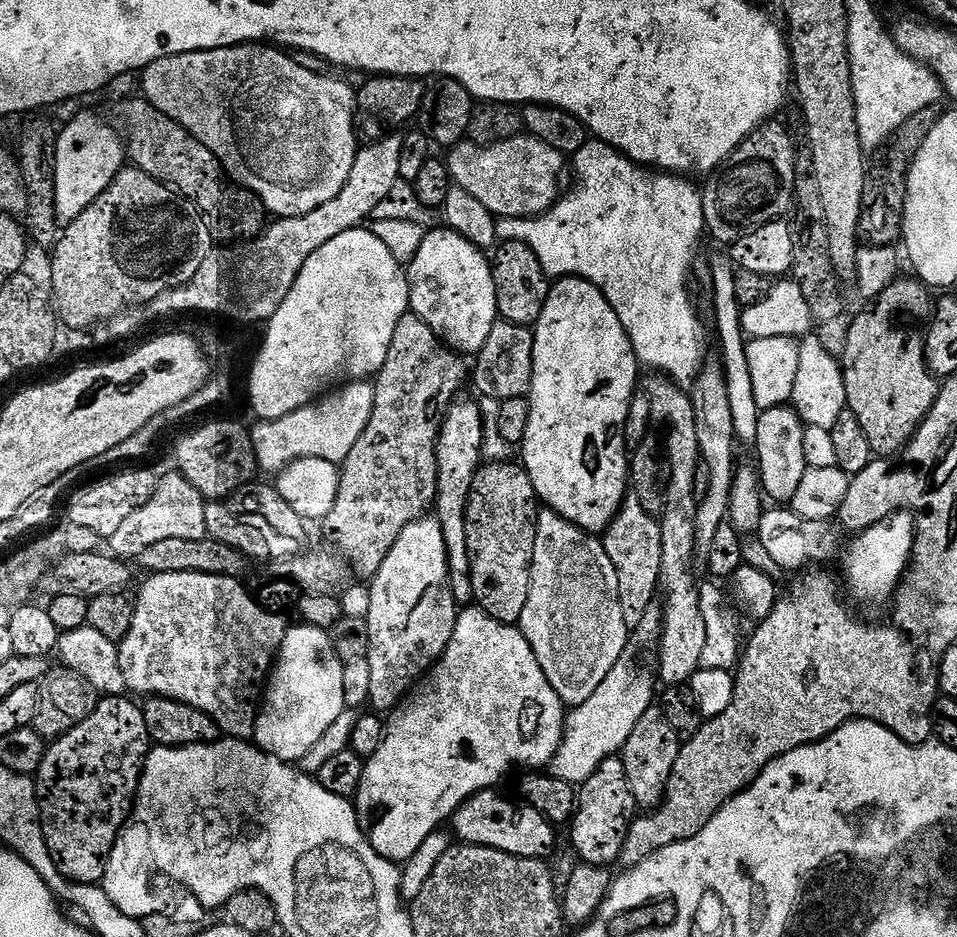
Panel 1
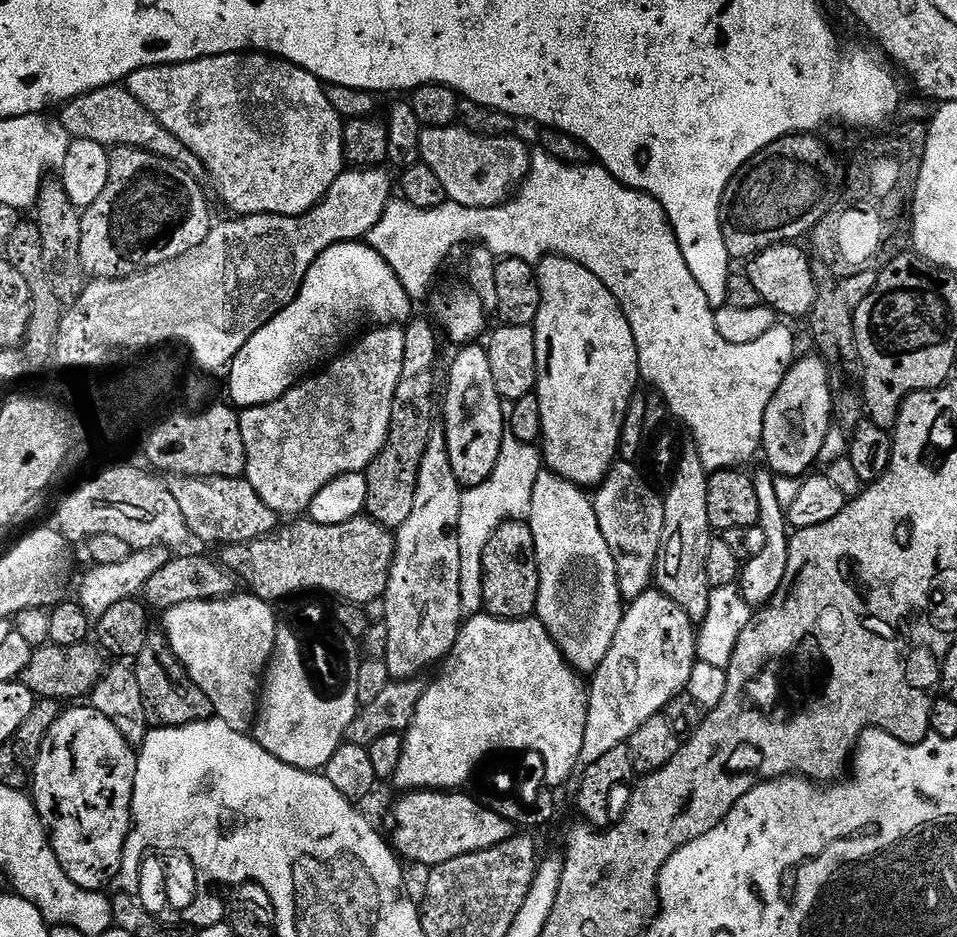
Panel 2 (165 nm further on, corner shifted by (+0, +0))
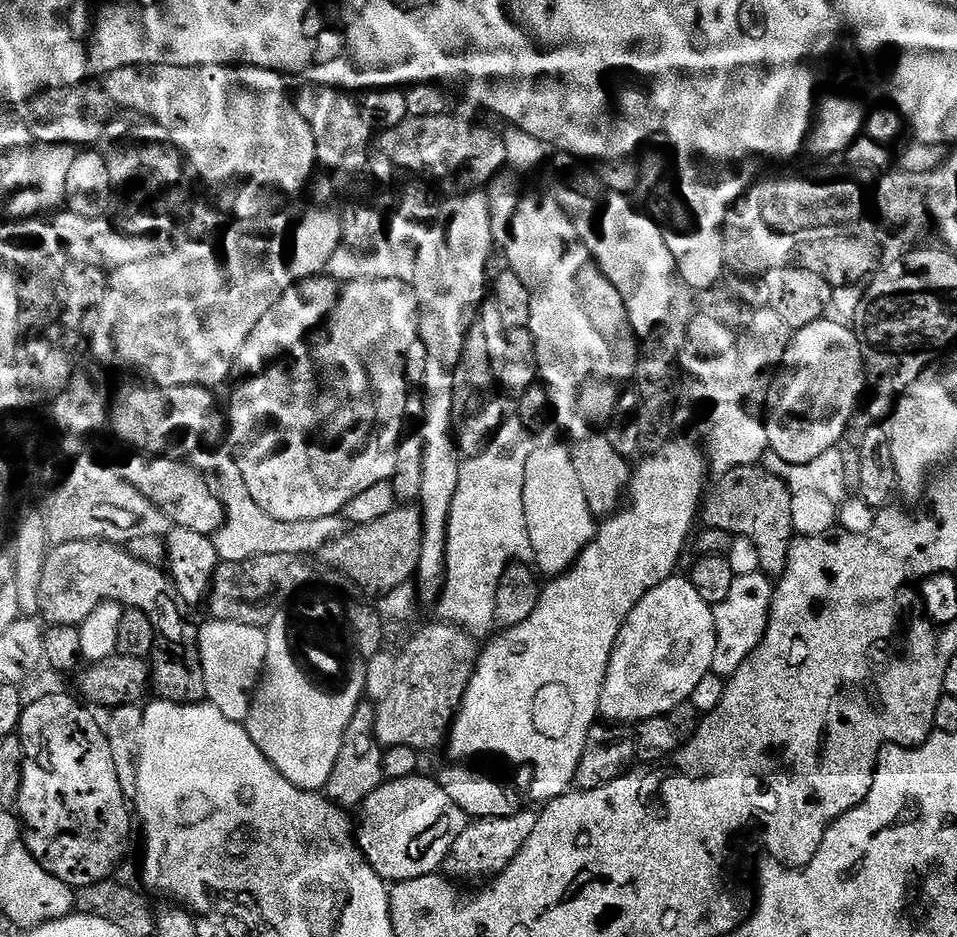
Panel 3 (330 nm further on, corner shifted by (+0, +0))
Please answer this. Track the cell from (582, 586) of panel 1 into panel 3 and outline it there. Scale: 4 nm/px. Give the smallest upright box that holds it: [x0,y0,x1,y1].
[522,435,598,578]

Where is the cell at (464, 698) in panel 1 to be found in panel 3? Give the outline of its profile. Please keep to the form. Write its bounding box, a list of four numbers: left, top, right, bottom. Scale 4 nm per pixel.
[446,438,706,802]

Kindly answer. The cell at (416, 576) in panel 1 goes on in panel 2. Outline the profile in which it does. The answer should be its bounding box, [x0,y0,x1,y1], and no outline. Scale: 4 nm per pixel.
[382,427,466,681]

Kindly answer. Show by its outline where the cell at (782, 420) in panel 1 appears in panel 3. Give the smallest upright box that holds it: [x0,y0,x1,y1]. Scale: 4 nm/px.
[766,318,865,464]

